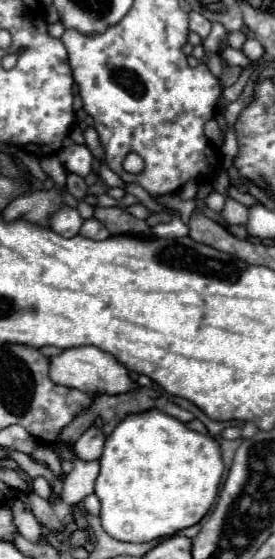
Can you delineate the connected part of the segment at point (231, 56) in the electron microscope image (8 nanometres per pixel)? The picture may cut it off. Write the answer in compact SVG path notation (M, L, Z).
M225 47L225 51L221 53L223 55L223 59L227 61L227 63L231 63L231 65L239 65L239 67L247 67L251 61L241 53L241 51L235 51L235 49L231 49L231 47Z

